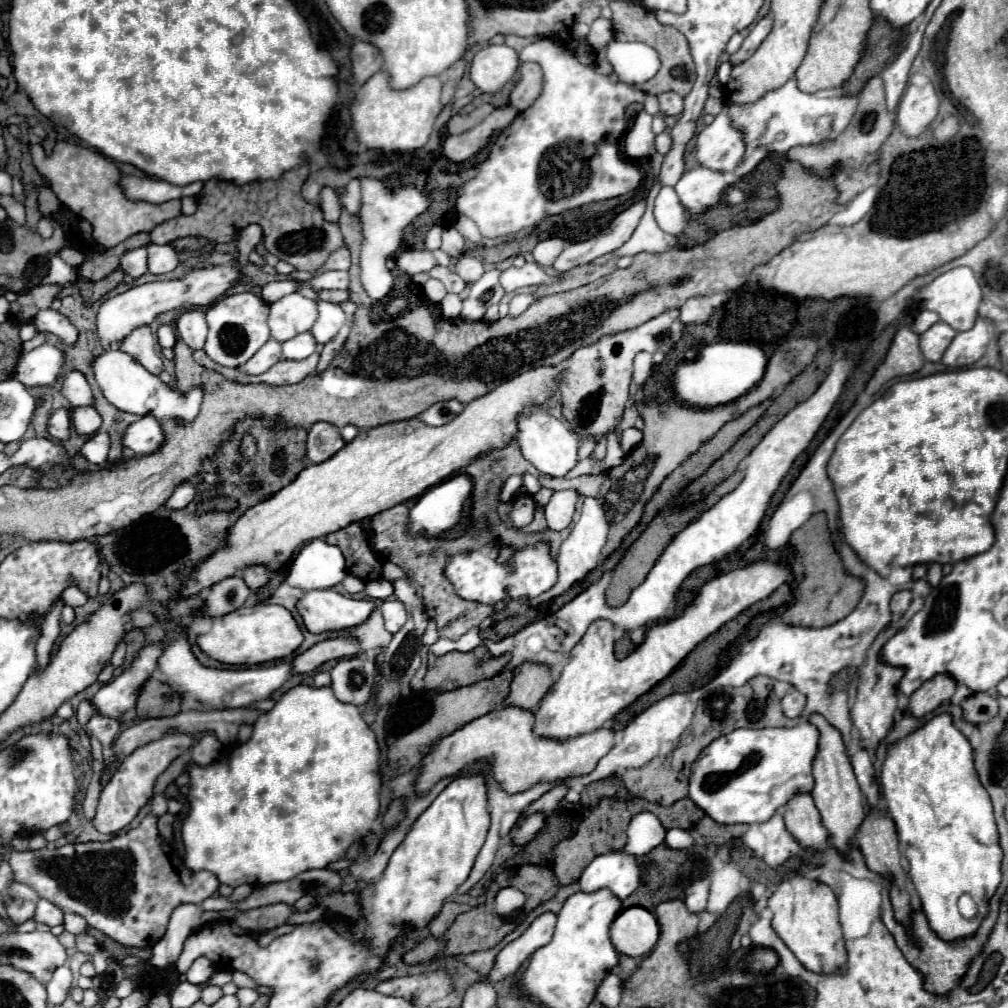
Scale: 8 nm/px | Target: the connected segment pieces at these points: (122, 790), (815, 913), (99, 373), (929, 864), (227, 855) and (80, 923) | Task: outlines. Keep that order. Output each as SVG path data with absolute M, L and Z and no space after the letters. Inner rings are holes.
M165 734L161 740L153 740L141 748L137 748L131 756L125 756L117 772L113 772L111 780L107 786L103 786L101 796L99 796L99 808L93 820L93 826L103 832L103 834L115 834L121 828L125 828L137 812L149 802L153 796L153 786L157 776L177 758L181 756L187 748L191 748L193 738L187 734Z
M793 872L789 878L777 884L777 890L769 898L769 908L773 910L775 932L805 968L819 974L839 972L845 968L847 952L837 914L837 896L827 884Z
M105 350L101 352L95 360L93 360L93 372L95 372L95 380L99 384L99 388L103 390L103 396L113 404L117 406L119 410L125 410L125 412L131 412L131 414L139 414L139 416L145 416L145 414L153 414L157 416L159 420L165 420L165 418L177 418L179 422L191 422L196 417L200 400L199 397L203 397L203 392L199 388L193 388L189 390L187 394L179 394L175 392L171 386L163 384L159 380L159 376L147 372L137 360L133 360L129 354L121 352L121 350Z
M951 714L933 716L915 732L887 748L880 786L887 810L897 826L901 854L909 860L909 876L917 888L931 930L947 942L973 934L987 916L989 898L1001 882L1003 852L999 848L991 798L973 768L971 744L955 728Z
M295 686L289 692L285 692L273 710L259 716L259 720L253 726L253 736L245 744L237 744L231 752L231 756L221 758L205 768L193 766L189 770L191 774L191 790L189 790L189 802L191 812L183 822L183 844L185 844L185 866L193 872L209 870L213 872L221 884L229 886L265 886L271 882L285 882L295 878L299 872L313 870L313 868L325 868L331 862L337 862L345 856L345 850L359 838L363 838L369 830L373 820L379 814L379 788L381 788L381 776L379 776L379 746L375 740L373 730L365 724L361 718L361 710L353 704L339 702L329 686L325 688L311 688L311 686Z
M65 914L65 930L71 934L81 934L87 930L87 920L79 914Z

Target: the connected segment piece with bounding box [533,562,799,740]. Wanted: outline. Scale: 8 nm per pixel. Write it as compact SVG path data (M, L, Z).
M753 562L751 566L721 574L701 586L699 594L679 618L649 628L643 644L623 660L617 660L613 652L613 624L607 620L593 622L581 642L571 650L571 658L559 680L539 702L533 732L549 740L569 740L599 730L607 720L661 682L701 640L717 632L725 622L733 620L751 604L767 598L781 584L791 582L795 576L799 576L795 570L775 562Z

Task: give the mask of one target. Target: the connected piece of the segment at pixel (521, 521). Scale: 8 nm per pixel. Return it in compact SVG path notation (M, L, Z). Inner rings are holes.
M517 494L507 506L509 506L507 520L511 522L513 528L525 528L527 524L531 524L537 508L531 494Z

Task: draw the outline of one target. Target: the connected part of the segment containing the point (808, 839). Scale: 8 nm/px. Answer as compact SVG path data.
M807 792L795 794L785 804L785 826L805 848L823 850L827 846L827 828L823 828L819 810Z

